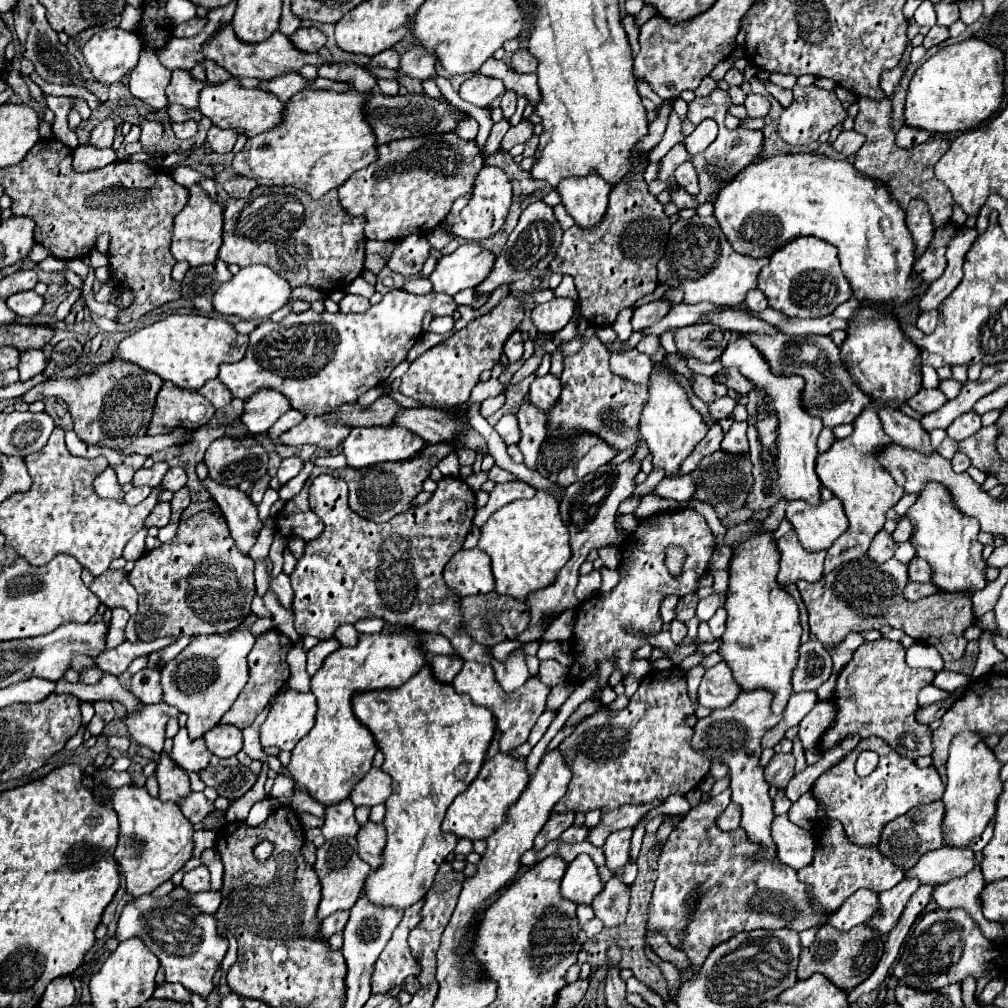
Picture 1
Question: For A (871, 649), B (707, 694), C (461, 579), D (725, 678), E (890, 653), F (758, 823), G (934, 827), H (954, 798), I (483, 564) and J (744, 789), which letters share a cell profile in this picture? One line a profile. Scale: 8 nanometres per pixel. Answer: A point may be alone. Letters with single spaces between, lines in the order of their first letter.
A E
B D
C I
F J
G
H

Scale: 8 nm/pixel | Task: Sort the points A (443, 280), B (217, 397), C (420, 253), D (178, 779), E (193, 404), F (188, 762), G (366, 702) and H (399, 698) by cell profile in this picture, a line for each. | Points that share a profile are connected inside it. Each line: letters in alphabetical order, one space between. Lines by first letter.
A
B
C
D
E
F
G H

